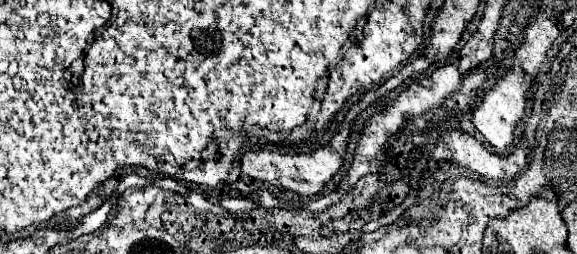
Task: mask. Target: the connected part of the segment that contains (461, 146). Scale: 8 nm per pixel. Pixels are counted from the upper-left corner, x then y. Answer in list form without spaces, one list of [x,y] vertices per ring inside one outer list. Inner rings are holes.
[[[447,128],[447,130],[443,130],[441,132],[441,138],[439,138],[439,142],[435,145],[435,148],[431,150],[431,158],[445,158],[445,160],[455,160],[455,162],[459,162],[461,166],[465,166],[465,168],[469,168],[471,172],[475,172],[477,176],[483,176],[483,180],[495,180],[495,182],[507,182],[507,180],[511,180],[517,172],[520,172],[523,168],[527,166],[527,148],[519,147],[517,144],[514,152],[509,154],[507,158],[507,162],[509,164],[505,164],[505,156],[501,154],[493,154],[493,152],[489,152],[489,150],[485,150],[485,148],[481,148],[483,144],[477,140],[477,138],[473,138],[471,134],[467,134],[467,132],[463,132],[463,130],[459,130],[459,128]]]

